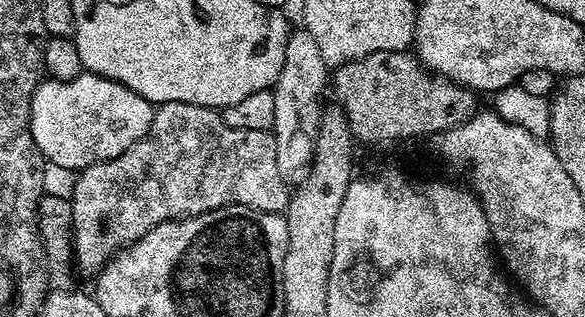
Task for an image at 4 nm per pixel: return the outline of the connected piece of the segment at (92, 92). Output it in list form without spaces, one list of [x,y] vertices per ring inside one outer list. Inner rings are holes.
[[[84,73],[73,81],[57,81],[48,78],[40,82],[39,88],[31,98],[31,132],[37,149],[43,154],[46,162],[61,165],[76,173],[85,167],[91,167],[101,161],[109,161],[137,141],[141,141],[151,131],[151,122],[155,116],[155,107],[133,89],[121,85],[112,79],[100,75]]]

